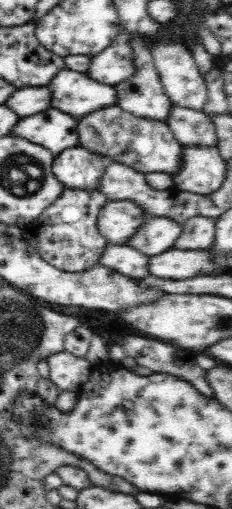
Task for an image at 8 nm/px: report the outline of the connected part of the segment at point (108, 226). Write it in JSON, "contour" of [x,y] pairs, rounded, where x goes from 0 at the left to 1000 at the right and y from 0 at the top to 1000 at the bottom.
{"contour":[[[478,393],[427,415],[418,446],[478,479],[543,479],[642,422],[573,395]]]}

